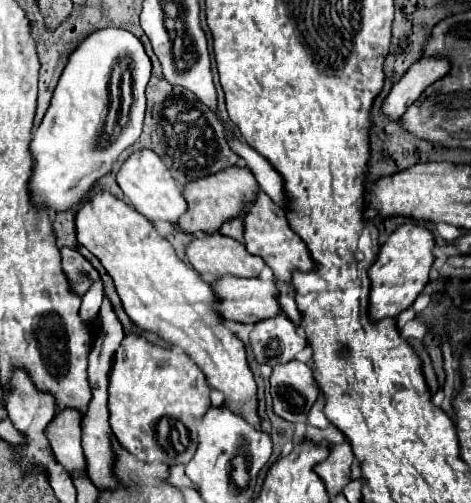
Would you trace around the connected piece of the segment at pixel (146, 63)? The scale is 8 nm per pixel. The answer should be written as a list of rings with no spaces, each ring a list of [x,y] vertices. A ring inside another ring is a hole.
[[[105,28],[89,34],[69,56],[69,62],[59,78],[59,84],[53,92],[51,106],[45,112],[41,126],[35,130],[31,140],[33,172],[29,180],[31,202],[37,208],[49,210],[49,214],[67,212],[73,206],[79,206],[91,192],[93,184],[111,172],[113,164],[123,150],[133,146],[141,134],[143,114],[145,114],[145,86],[151,76],[151,60],[145,54],[141,40],[137,40],[129,30]],[[121,60],[129,60],[131,82],[133,84],[133,102],[129,110],[129,120],[121,128],[119,136],[109,144],[109,156],[99,148],[103,136],[103,126],[109,110],[109,78],[115,66]]]

